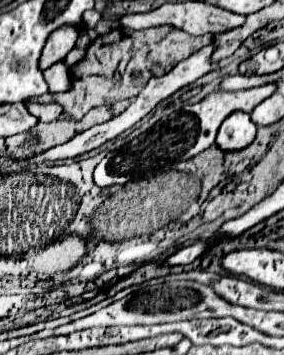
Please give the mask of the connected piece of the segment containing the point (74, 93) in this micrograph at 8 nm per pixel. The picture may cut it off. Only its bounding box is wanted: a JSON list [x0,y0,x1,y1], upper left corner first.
[33,25,213,119]

